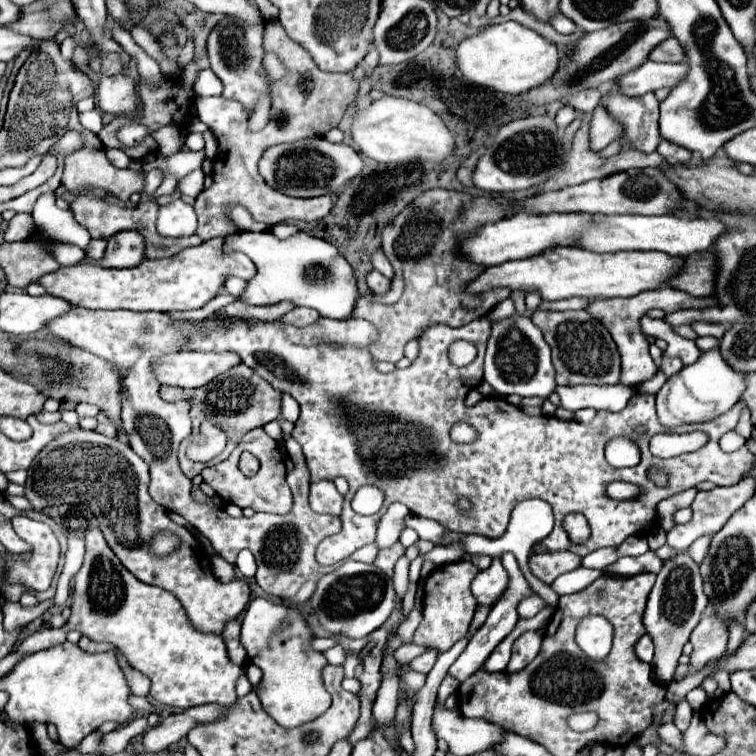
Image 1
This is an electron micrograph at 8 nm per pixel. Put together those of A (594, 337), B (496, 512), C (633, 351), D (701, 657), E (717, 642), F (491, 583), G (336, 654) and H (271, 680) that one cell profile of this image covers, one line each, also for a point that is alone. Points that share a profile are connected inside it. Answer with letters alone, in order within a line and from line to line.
A
B
C
D E
F
G
H

